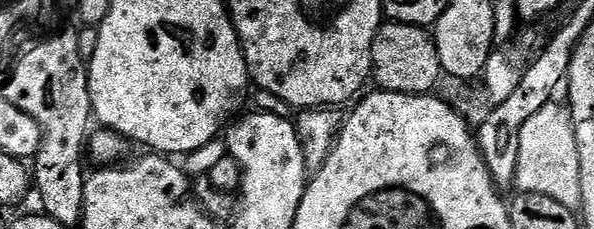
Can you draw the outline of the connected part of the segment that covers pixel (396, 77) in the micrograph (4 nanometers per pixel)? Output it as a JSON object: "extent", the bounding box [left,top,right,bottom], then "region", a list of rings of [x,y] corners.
{"extent":[371,22,444,94],"region":[[[387,22],[379,29],[371,44],[371,70],[373,80],[384,92],[401,94],[431,94],[435,83],[444,75],[434,35],[426,27],[417,24]]]}

